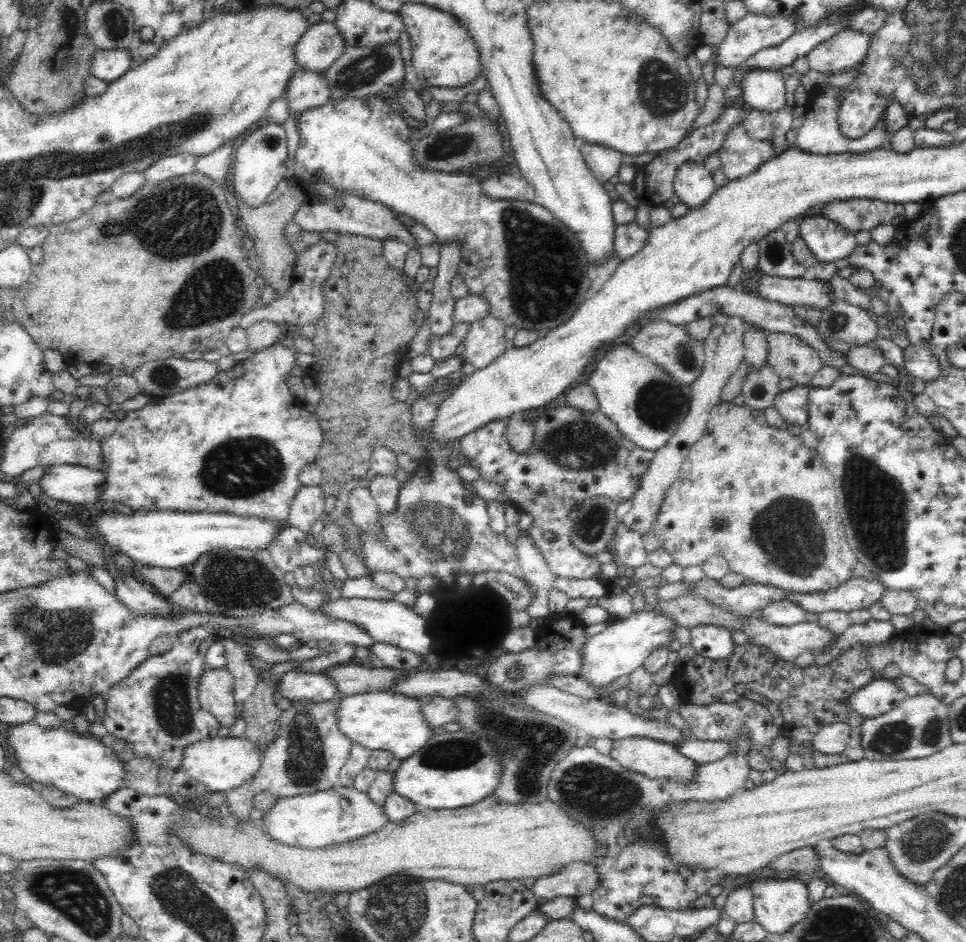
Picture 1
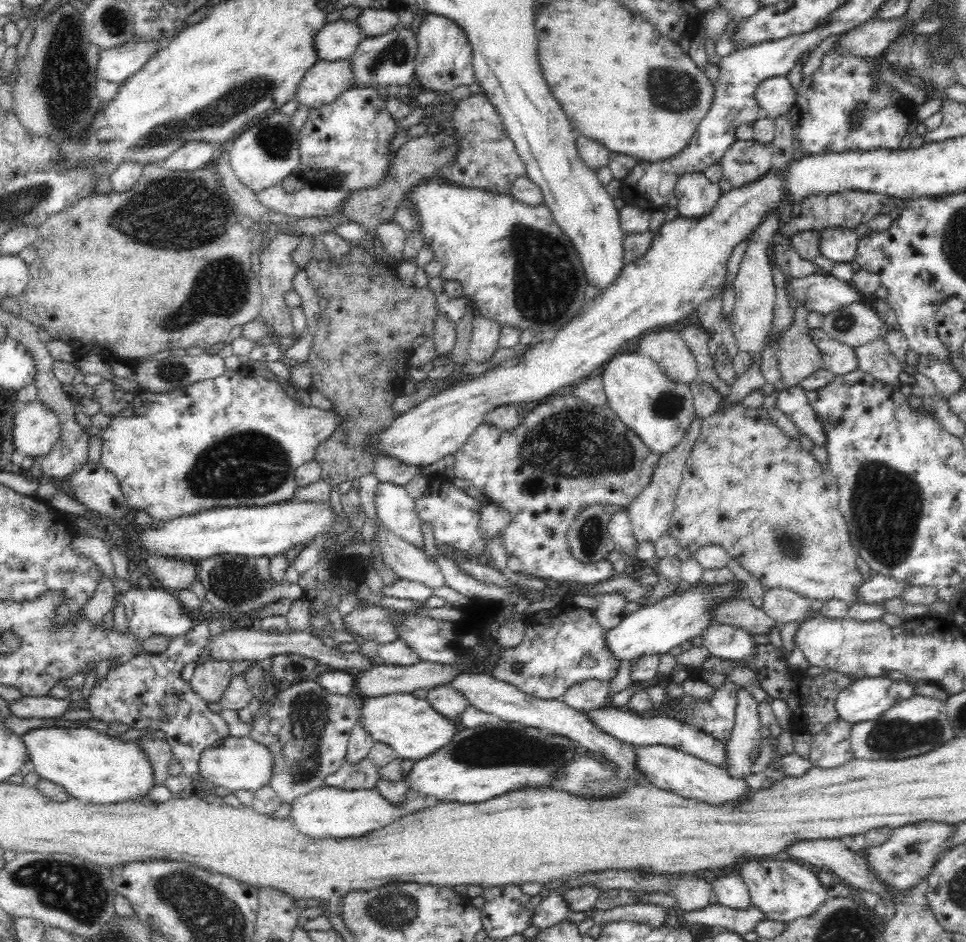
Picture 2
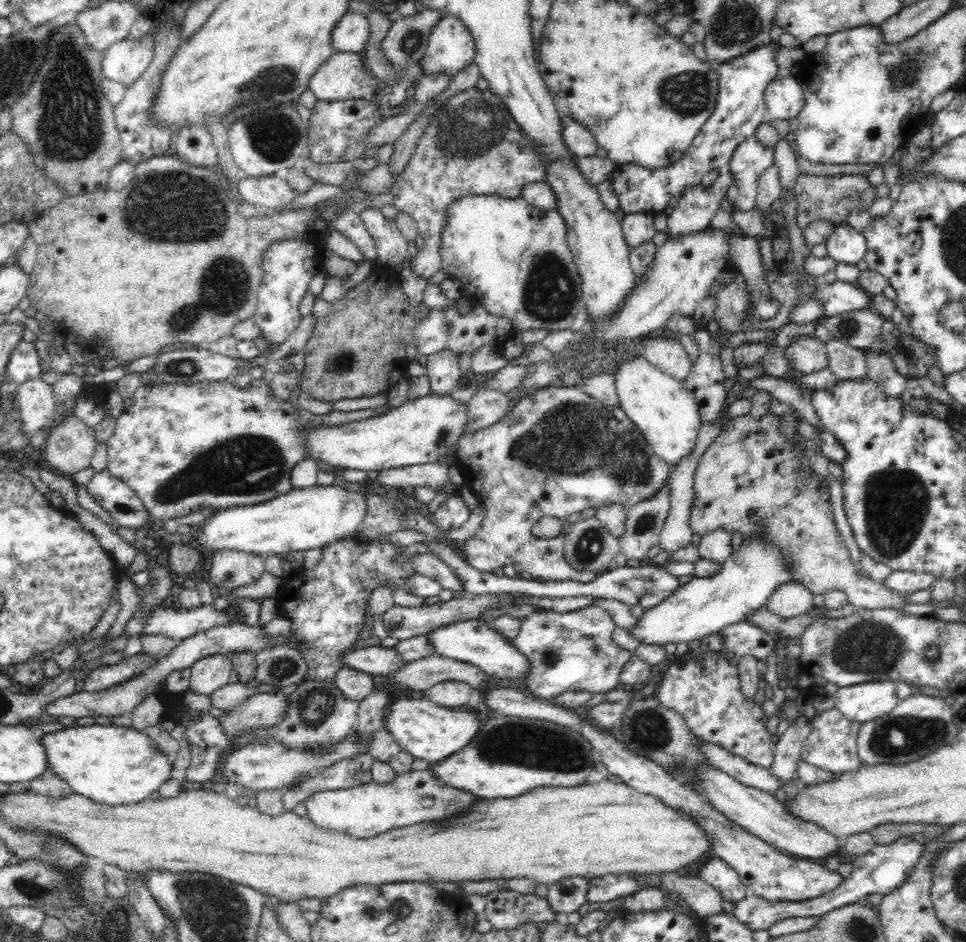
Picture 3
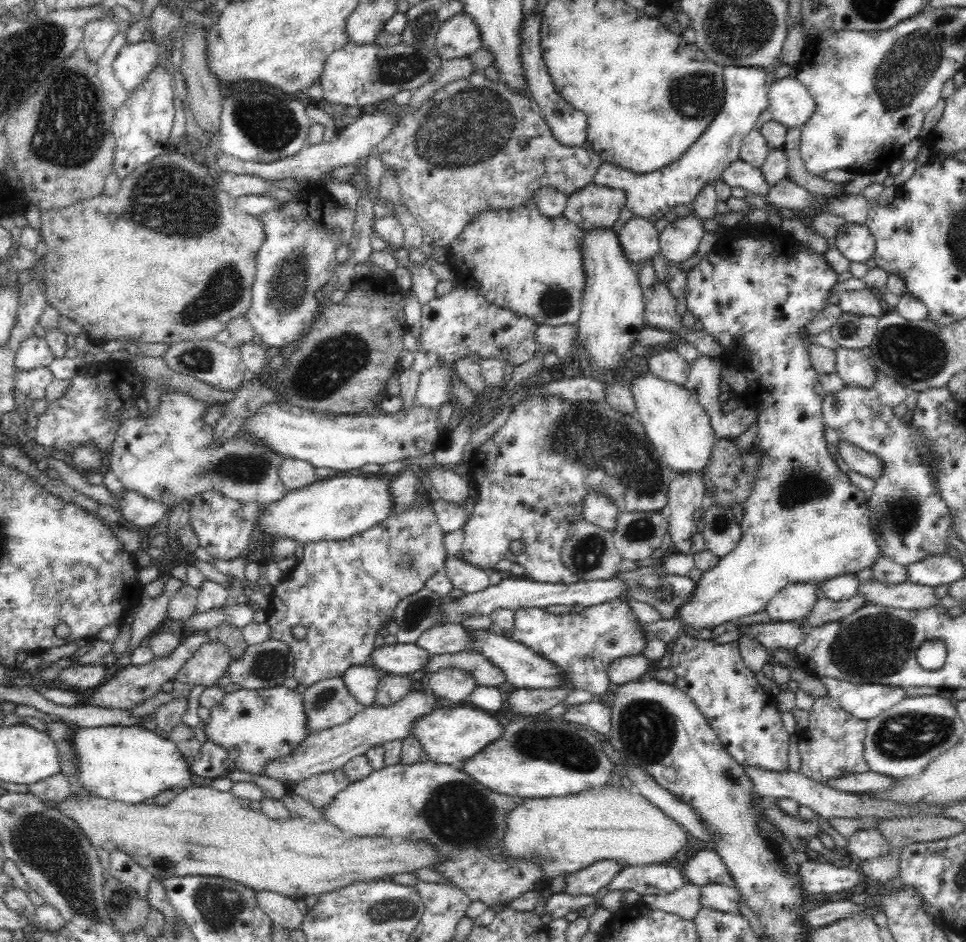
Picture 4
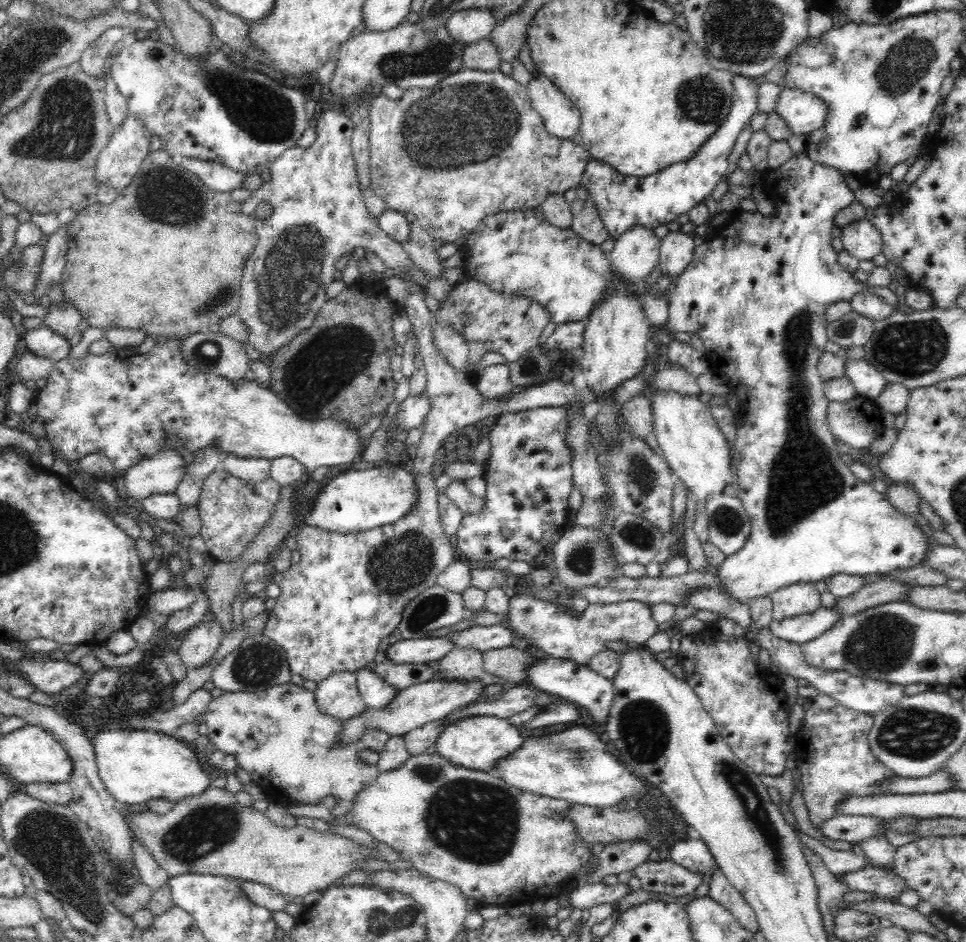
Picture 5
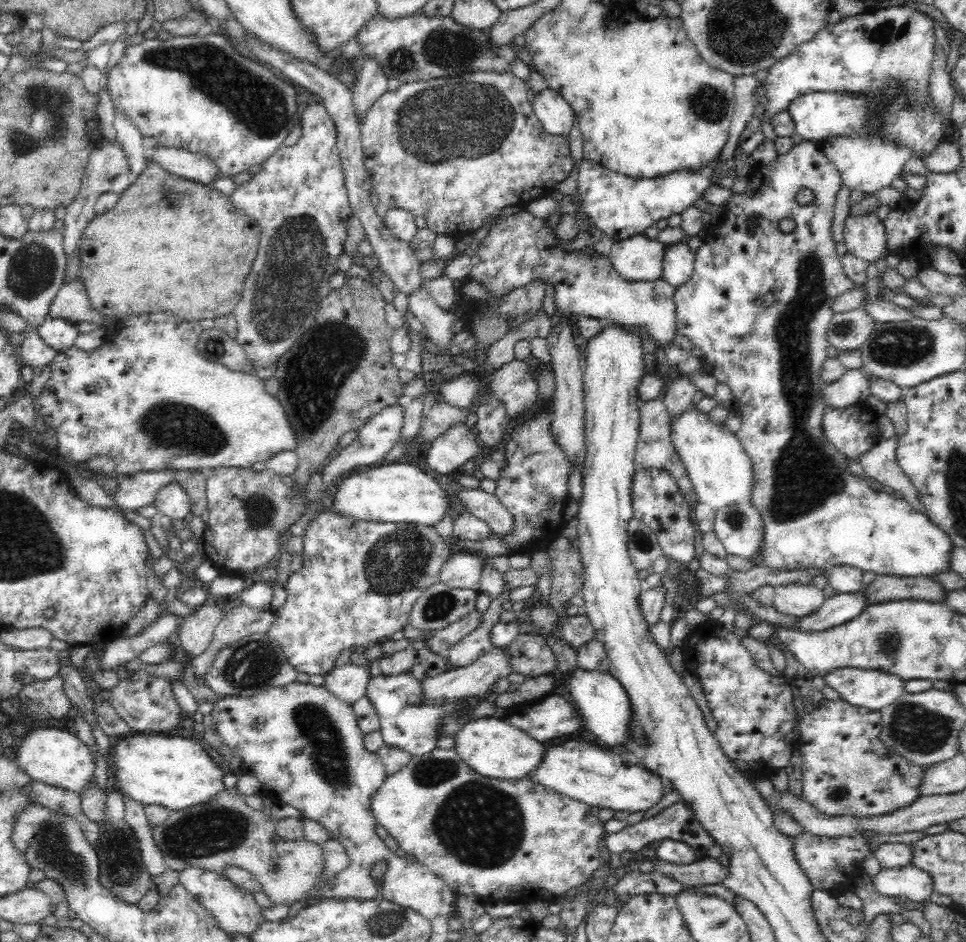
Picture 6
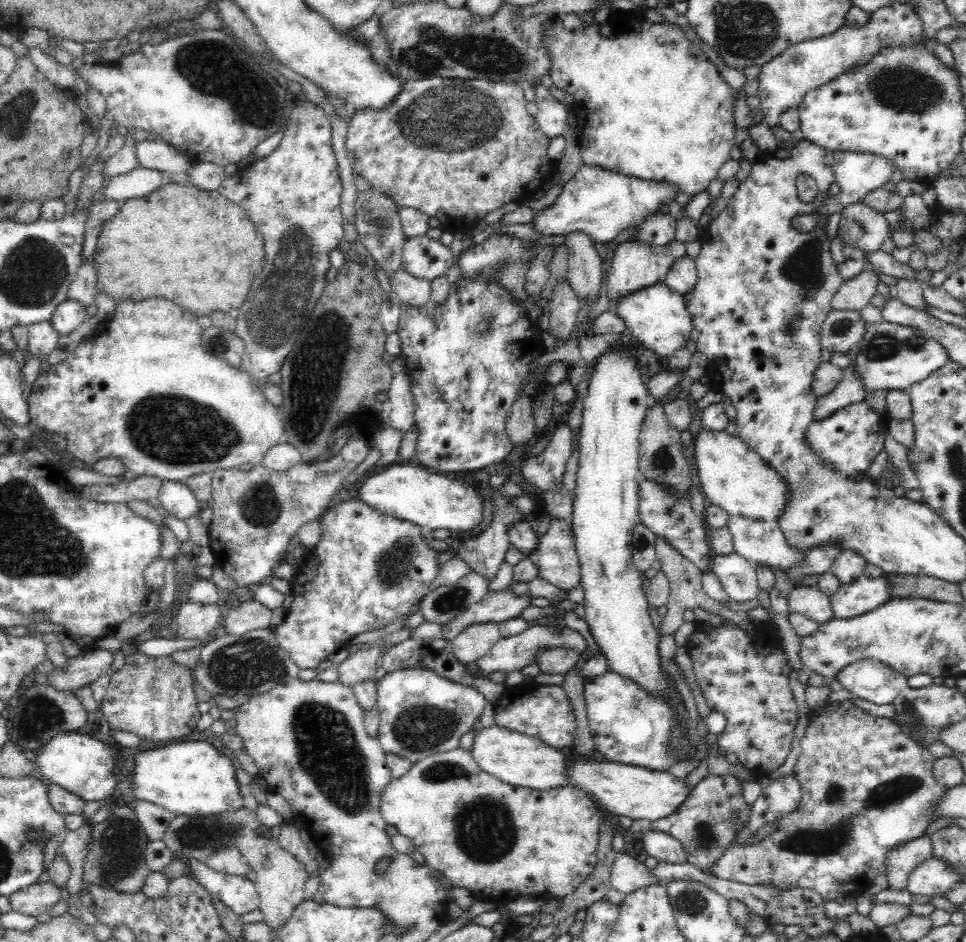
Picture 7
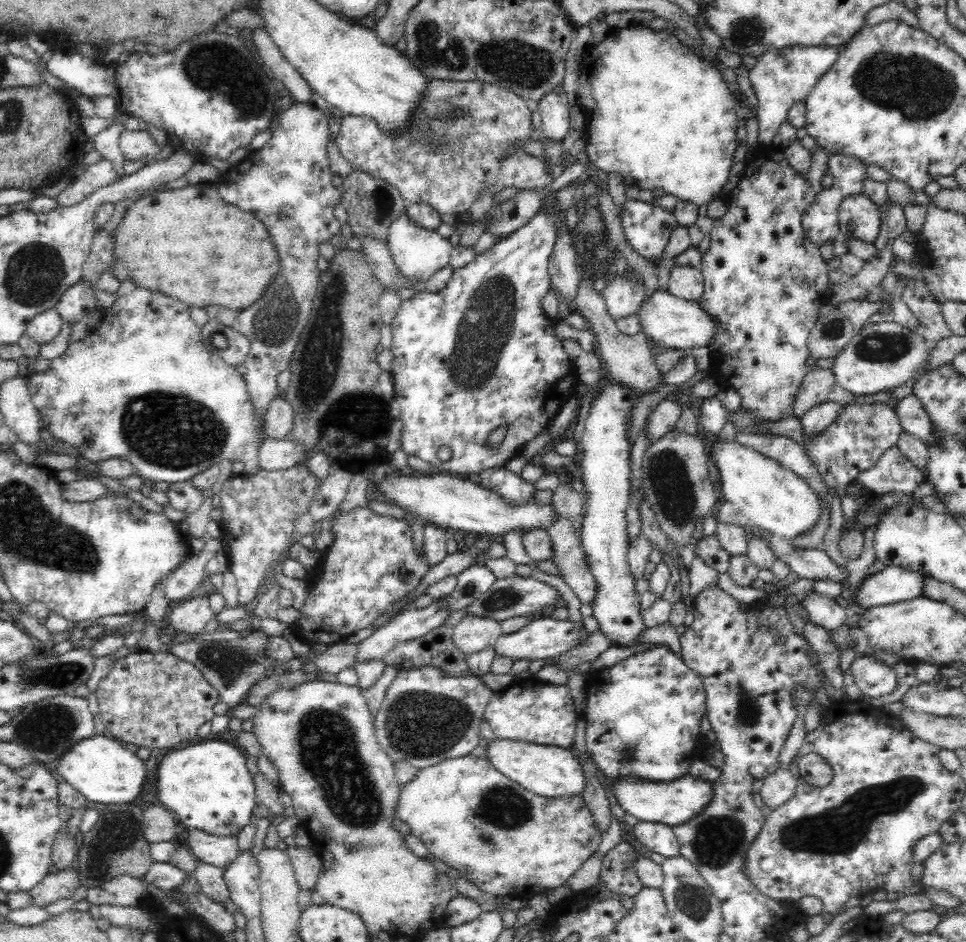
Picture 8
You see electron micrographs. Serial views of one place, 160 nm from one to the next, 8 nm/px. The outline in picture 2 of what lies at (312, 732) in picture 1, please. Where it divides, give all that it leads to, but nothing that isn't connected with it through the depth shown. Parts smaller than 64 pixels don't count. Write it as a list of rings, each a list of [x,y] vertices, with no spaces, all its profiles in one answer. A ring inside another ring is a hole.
[[[307,680],[298,684],[290,684],[287,688],[280,690],[267,711],[252,722],[253,727],[249,736],[268,747],[270,755],[272,755],[272,777],[269,786],[282,803],[290,805],[300,796],[326,787],[328,777],[336,774],[345,761],[350,733],[357,723],[358,712],[359,705],[354,703],[354,699],[350,699],[348,695],[335,695],[326,692],[318,683]],[[272,720],[280,722],[280,728],[277,732],[271,732],[269,729]]]

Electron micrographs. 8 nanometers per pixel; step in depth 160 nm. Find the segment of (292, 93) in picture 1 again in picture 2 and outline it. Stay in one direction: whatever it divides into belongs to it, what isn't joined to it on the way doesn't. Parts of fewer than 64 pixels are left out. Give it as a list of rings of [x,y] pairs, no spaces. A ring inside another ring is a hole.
[[[348,59],[339,61],[317,60],[302,76],[296,98],[308,110],[334,103],[346,89],[354,87]]]

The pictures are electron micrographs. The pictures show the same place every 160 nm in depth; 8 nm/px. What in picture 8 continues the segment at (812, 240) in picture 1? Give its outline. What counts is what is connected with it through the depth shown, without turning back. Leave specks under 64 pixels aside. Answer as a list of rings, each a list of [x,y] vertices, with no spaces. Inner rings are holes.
[[[864,194],[845,198],[839,206],[838,237],[874,244],[881,229],[880,213]]]

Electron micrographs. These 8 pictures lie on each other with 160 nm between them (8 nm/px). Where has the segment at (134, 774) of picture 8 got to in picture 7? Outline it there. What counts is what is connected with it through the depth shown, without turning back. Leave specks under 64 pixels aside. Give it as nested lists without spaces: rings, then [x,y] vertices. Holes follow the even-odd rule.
[[[74,731],[60,733],[42,744],[42,748],[36,750],[34,763],[47,783],[56,784],[88,803],[114,794],[117,774],[114,770],[116,763],[112,760],[110,749],[102,741]]]

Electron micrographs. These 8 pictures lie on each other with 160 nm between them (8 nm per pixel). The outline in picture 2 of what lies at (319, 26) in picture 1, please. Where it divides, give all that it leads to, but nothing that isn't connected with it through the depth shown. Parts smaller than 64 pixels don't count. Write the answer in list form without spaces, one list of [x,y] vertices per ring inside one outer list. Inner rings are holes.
[[[338,19],[327,22],[314,34],[316,60],[334,62],[348,59],[361,39],[354,21]]]

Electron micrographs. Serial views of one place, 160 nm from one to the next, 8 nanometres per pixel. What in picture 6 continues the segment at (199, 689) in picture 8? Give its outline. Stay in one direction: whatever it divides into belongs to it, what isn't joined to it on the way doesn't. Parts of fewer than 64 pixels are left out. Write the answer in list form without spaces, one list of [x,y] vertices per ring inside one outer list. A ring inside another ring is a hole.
[[[143,671],[133,673],[130,680],[127,677],[128,675],[121,675],[119,683],[110,689],[108,702],[112,704],[112,708],[116,709],[133,732],[167,734],[172,728],[180,726],[182,718],[186,718],[186,716],[174,698],[172,684],[168,678],[154,677]]]

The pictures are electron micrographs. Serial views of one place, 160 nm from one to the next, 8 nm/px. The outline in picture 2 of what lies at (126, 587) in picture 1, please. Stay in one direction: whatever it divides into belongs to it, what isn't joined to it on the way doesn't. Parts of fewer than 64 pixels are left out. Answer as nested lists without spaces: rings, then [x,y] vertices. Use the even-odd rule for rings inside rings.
[[[132,587],[123,594],[121,602],[125,608],[129,631],[134,632],[140,642],[154,635],[167,636],[170,639],[182,636],[192,628],[192,622],[195,621],[195,615],[186,611],[170,593],[152,587],[148,590]]]

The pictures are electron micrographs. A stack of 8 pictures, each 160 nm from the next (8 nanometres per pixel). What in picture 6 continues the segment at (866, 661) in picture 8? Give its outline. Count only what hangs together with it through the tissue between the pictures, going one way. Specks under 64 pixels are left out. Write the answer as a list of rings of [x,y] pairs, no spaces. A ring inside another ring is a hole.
[[[846,667],[821,677],[824,686],[836,690],[846,703],[871,711],[882,710],[904,694],[904,681],[882,671]]]

